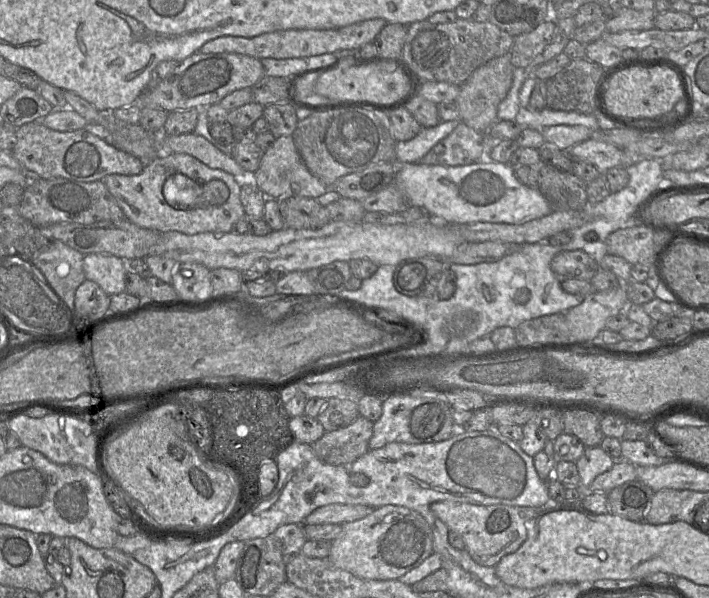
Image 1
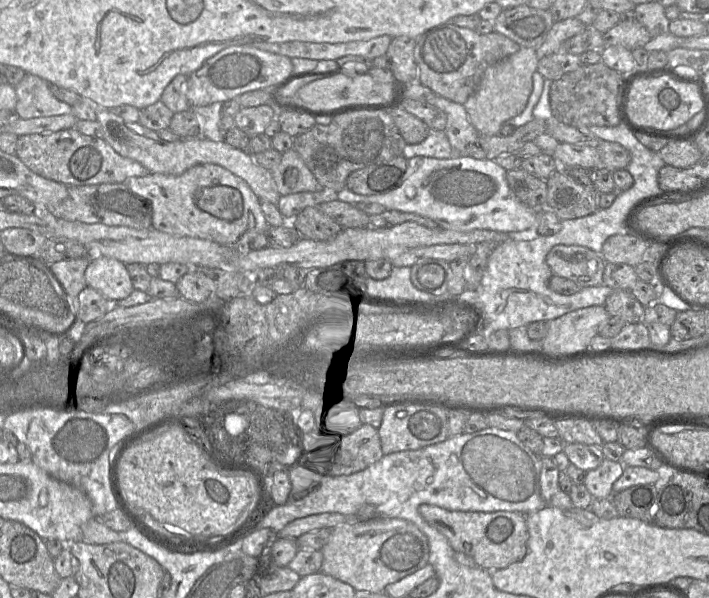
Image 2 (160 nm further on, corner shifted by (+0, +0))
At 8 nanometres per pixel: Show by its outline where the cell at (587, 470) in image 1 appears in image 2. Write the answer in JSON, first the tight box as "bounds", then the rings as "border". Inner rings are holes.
{"bounds":[584,458,624,498],"border":[[[605,458],[596,469],[586,472],[584,485],[593,498],[610,498],[613,494],[613,484],[623,474],[624,469],[622,461]]]}

